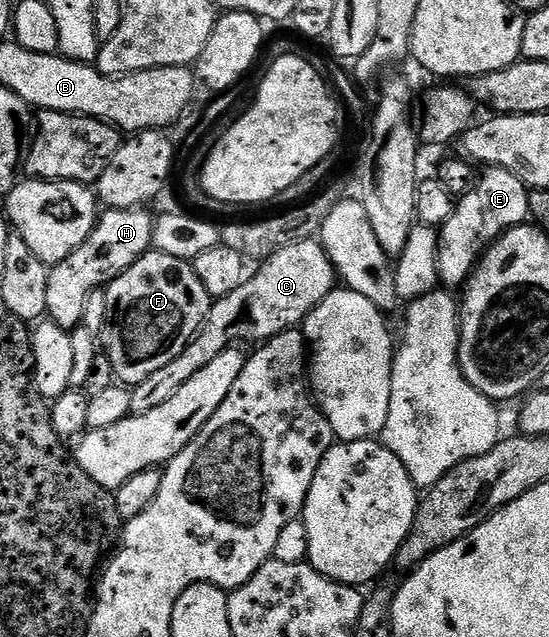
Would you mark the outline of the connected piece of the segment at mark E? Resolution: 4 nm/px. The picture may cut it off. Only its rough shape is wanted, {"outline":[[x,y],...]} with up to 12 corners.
{"outline":[[487,168],[438,229],[438,283],[462,289],[484,252],[528,223],[531,192]]}

